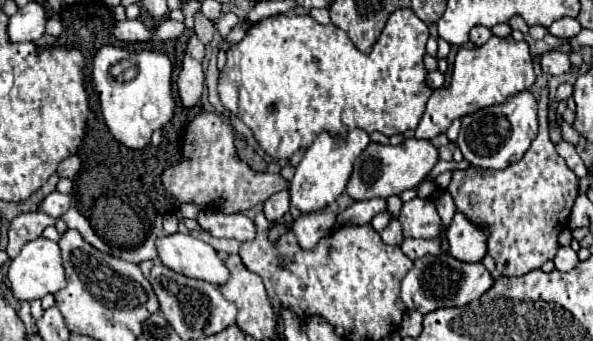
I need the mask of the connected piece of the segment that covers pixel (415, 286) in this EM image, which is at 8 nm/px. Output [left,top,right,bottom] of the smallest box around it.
[401,252,495,314]

